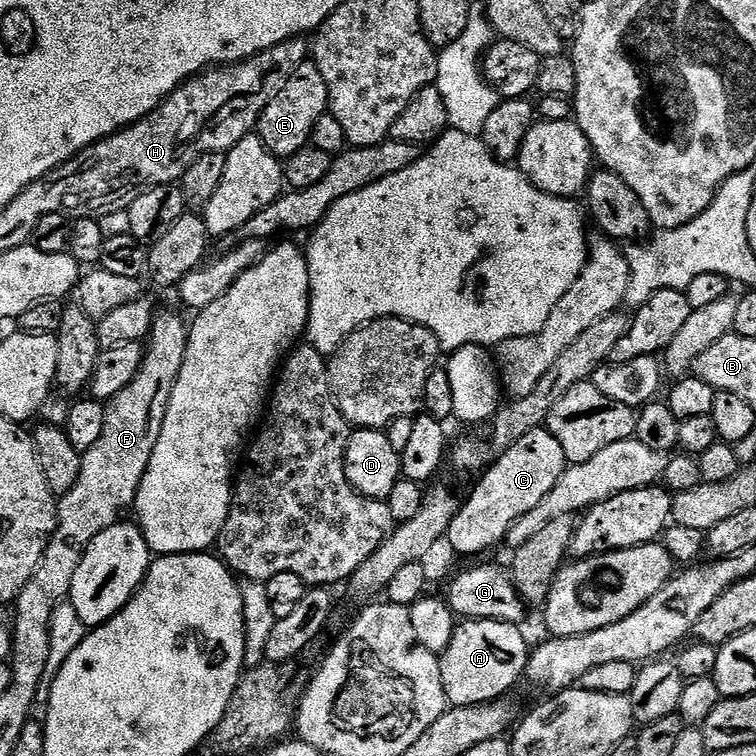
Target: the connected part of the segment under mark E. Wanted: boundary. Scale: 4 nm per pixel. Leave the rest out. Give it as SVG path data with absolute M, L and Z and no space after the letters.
M305 62L286 78L286 86L270 98L270 102L262 110L258 125L260 140L276 155L287 158L310 144L314 122L328 112L328 87L322 78L322 70L311 62Z

